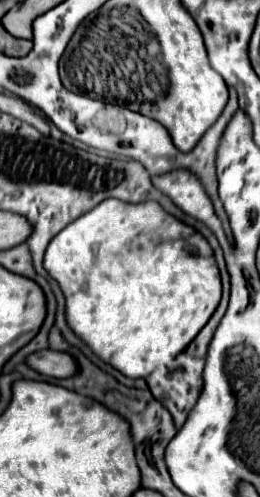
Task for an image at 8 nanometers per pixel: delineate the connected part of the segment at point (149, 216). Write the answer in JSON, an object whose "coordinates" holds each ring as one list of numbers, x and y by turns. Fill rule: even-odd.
{"coordinates":[[106,199,100,205,96,205,92,211,84,213,82,217,78,217,76,221,72,221,68,227,64,227,48,245,46,255,44,255,44,267,46,271,60,283,64,297,66,297,66,319,68,325,72,327,72,331,76,335,80,335,90,349,106,363,110,363,112,367,116,367,118,371,122,371,126,377,148,377,158,365,172,361,180,351,184,351,188,347,188,343,200,333,200,329,208,323,208,319,212,317,212,313,216,311,218,303,220,303,220,293,222,293,222,285,220,285,220,273,218,273,218,265,212,253,212,247,208,245,208,241,190,225,184,225,182,221,178,221,176,217,172,217,166,213,156,201,144,201,144,203,124,203,120,199],[98,255,102,255,102,267,96,265],[104,257,114,257,114,269,112,265,106,265]]}

